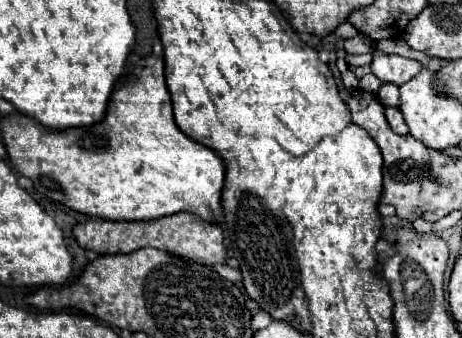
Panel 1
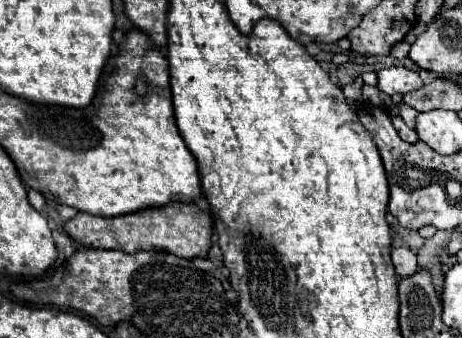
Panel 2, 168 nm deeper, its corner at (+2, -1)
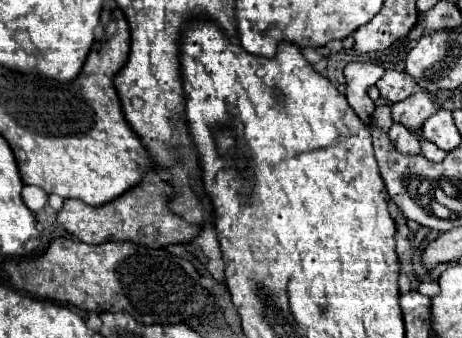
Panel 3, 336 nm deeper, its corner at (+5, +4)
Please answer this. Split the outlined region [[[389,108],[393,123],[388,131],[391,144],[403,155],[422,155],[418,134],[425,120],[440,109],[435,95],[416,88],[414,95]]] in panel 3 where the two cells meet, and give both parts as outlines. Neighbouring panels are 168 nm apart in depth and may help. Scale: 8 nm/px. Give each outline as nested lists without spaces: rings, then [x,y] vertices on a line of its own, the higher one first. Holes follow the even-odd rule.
[[[416,88],[415,94],[406,100],[389,106],[392,123],[402,124],[409,132],[420,134],[427,118],[438,112],[439,104],[435,95]]]
[[[395,124],[390,127],[388,136],[391,144],[403,155],[422,155],[421,139],[418,134],[409,132],[402,124]]]

